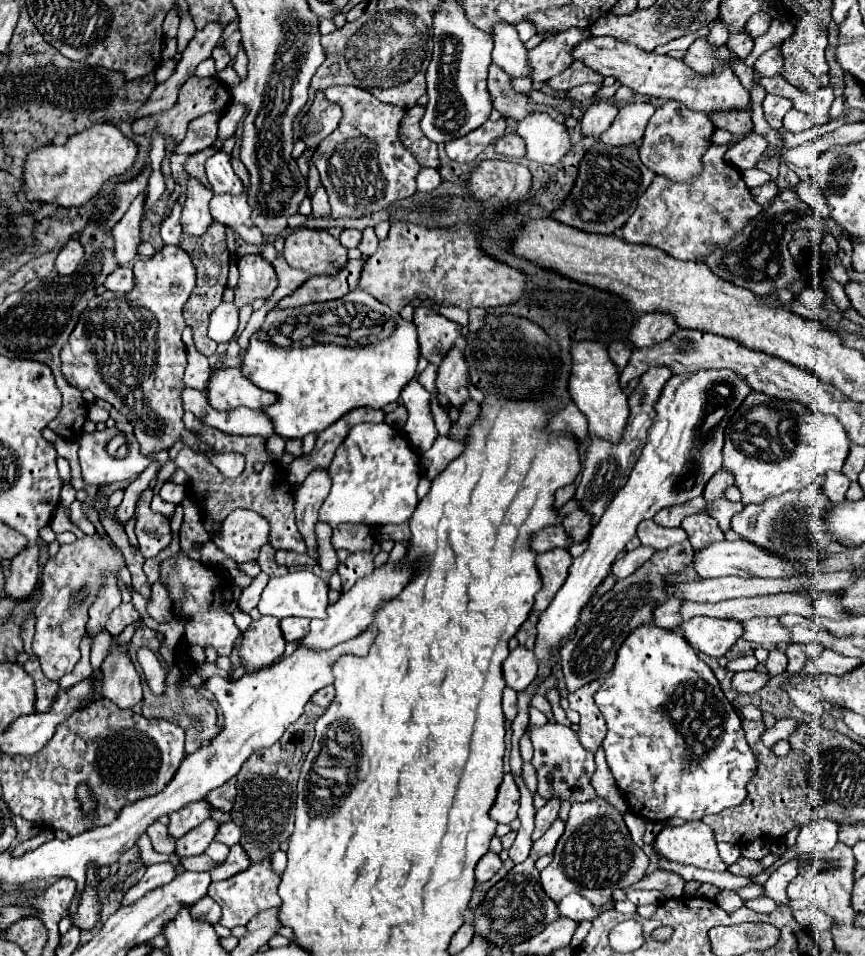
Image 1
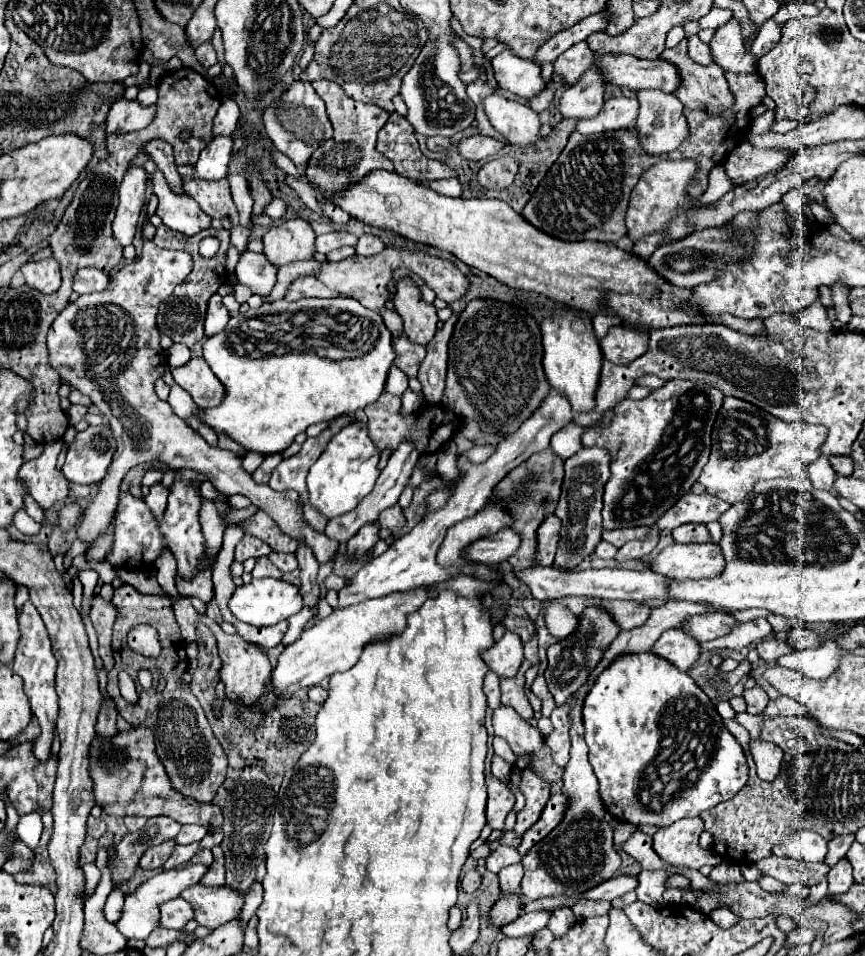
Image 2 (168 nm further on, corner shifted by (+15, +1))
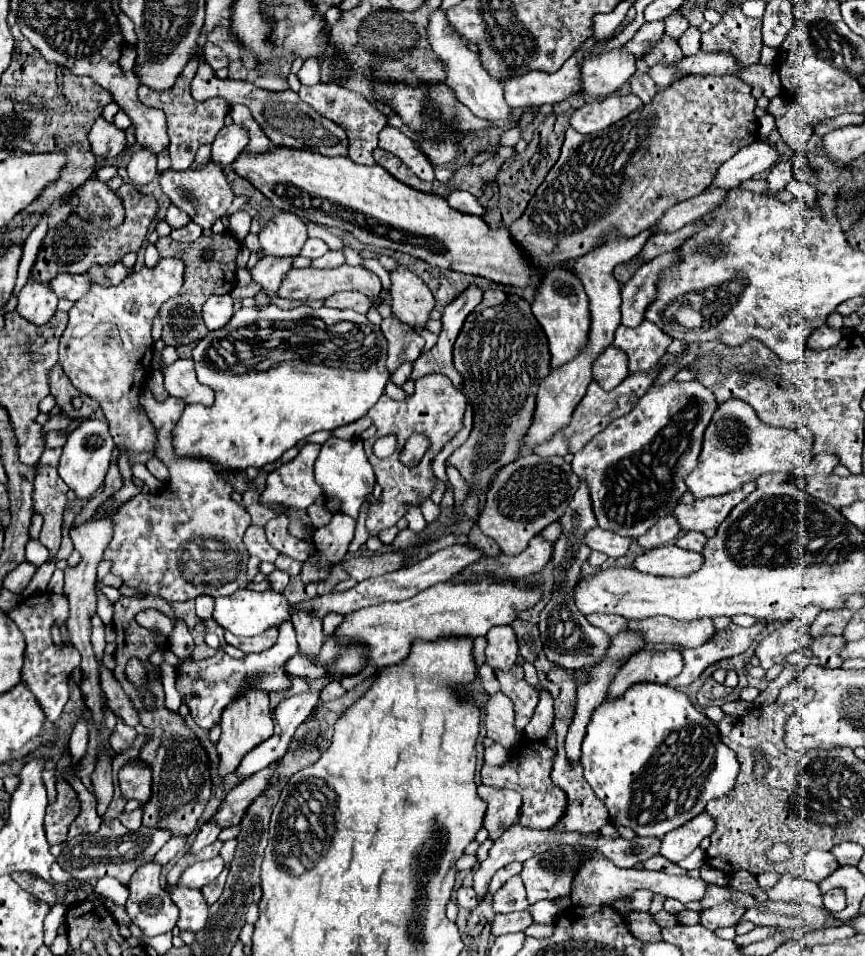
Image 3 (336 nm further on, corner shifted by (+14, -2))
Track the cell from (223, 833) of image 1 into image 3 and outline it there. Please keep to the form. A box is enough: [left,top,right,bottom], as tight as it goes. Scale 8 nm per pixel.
[154,838,188,866]

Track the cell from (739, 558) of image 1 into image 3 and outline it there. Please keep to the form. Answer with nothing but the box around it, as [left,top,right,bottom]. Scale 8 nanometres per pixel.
[634,544,702,576]

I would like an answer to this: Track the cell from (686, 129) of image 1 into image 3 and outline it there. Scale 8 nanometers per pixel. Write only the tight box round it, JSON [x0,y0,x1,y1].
[630,70,658,102]

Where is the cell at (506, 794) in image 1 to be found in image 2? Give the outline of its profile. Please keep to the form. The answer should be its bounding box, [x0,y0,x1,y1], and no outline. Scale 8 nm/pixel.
[487,775,515,829]

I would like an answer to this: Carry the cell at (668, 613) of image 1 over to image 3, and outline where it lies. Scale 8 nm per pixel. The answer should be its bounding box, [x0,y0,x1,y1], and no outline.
[586,614,626,636]

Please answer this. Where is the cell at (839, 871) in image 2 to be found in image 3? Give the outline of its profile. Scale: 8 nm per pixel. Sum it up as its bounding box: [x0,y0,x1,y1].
[824,888,846,912]

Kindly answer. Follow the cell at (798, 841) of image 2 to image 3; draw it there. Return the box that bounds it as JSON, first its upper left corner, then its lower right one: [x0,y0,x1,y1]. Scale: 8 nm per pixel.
[804,850,838,882]

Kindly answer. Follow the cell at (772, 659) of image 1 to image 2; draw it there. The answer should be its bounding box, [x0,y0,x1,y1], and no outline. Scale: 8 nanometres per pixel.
[755,639,791,665]

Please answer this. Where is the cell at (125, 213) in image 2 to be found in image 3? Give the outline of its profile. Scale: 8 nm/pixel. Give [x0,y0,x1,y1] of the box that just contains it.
[126,148,158,184]

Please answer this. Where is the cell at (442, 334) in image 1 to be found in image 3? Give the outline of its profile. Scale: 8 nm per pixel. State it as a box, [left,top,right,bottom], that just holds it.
[390,266,434,328]

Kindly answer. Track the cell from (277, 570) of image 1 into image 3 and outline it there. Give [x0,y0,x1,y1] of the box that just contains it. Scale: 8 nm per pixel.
[268,570,290,592]

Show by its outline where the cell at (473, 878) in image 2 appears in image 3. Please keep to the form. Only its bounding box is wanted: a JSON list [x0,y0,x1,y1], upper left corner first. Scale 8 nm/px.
[456,888,478,910]

